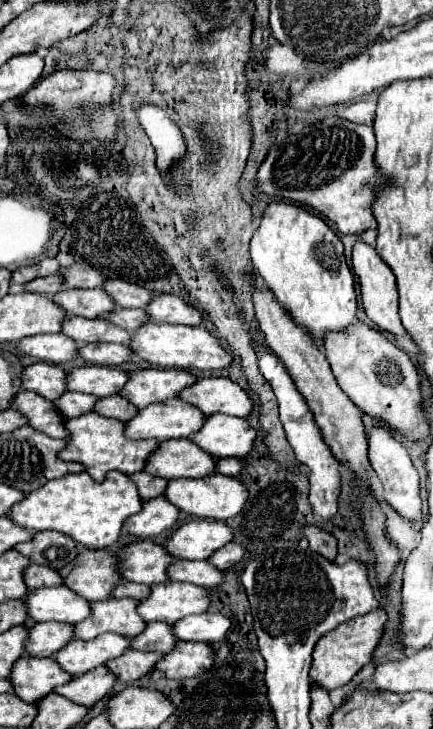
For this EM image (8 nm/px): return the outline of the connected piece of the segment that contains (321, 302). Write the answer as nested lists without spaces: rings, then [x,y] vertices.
[[[290,203],[268,205],[250,241],[250,257],[258,277],[282,301],[286,313],[302,329],[310,329],[316,343],[324,341],[332,331],[348,329],[356,321],[354,275],[346,265],[342,241],[320,217]]]

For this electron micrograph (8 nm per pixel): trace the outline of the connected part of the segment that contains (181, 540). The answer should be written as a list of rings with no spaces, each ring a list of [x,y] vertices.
[[[188,521],[166,539],[164,549],[176,559],[206,559],[230,541],[232,529],[222,521]]]

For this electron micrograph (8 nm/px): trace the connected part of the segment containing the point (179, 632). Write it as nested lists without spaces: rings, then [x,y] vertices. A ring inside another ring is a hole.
[[[202,613],[202,615],[190,615],[182,617],[182,621],[176,621],[172,625],[174,637],[180,641],[222,641],[230,629],[230,619],[218,613]]]

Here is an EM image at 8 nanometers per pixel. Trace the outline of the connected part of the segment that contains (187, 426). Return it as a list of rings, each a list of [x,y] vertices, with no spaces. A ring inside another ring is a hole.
[[[170,399],[140,409],[126,425],[124,433],[132,439],[180,439],[198,431],[204,423],[204,413],[186,405],[182,399]]]

